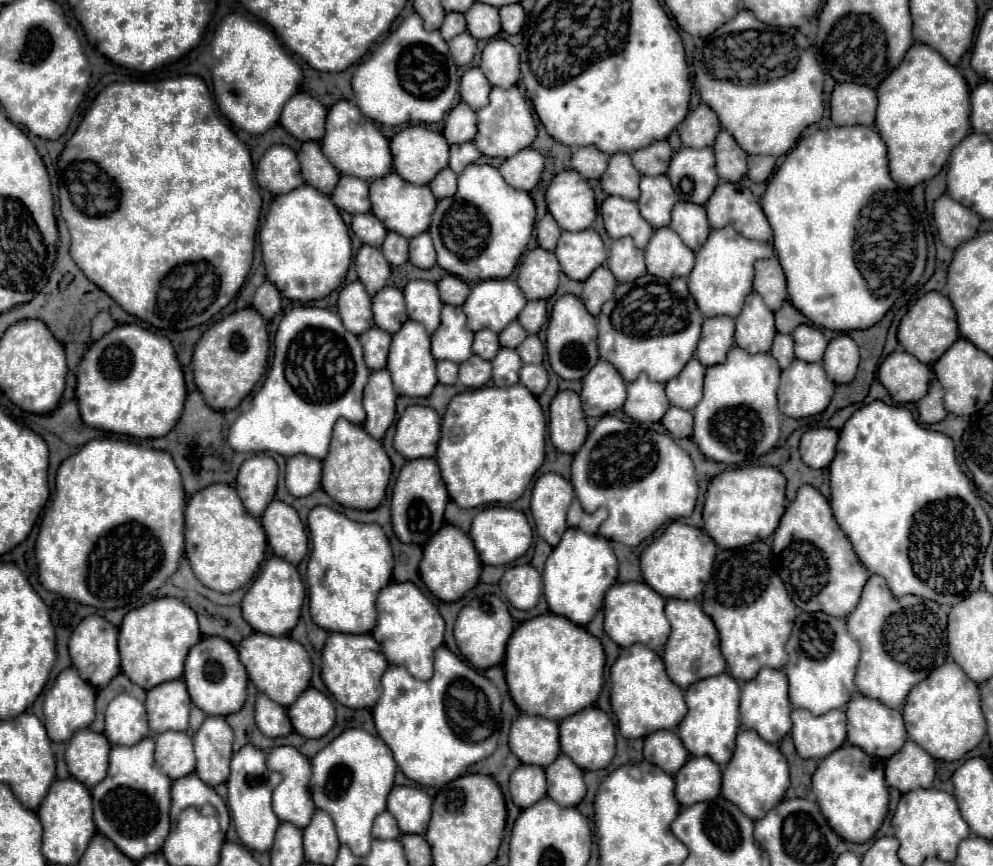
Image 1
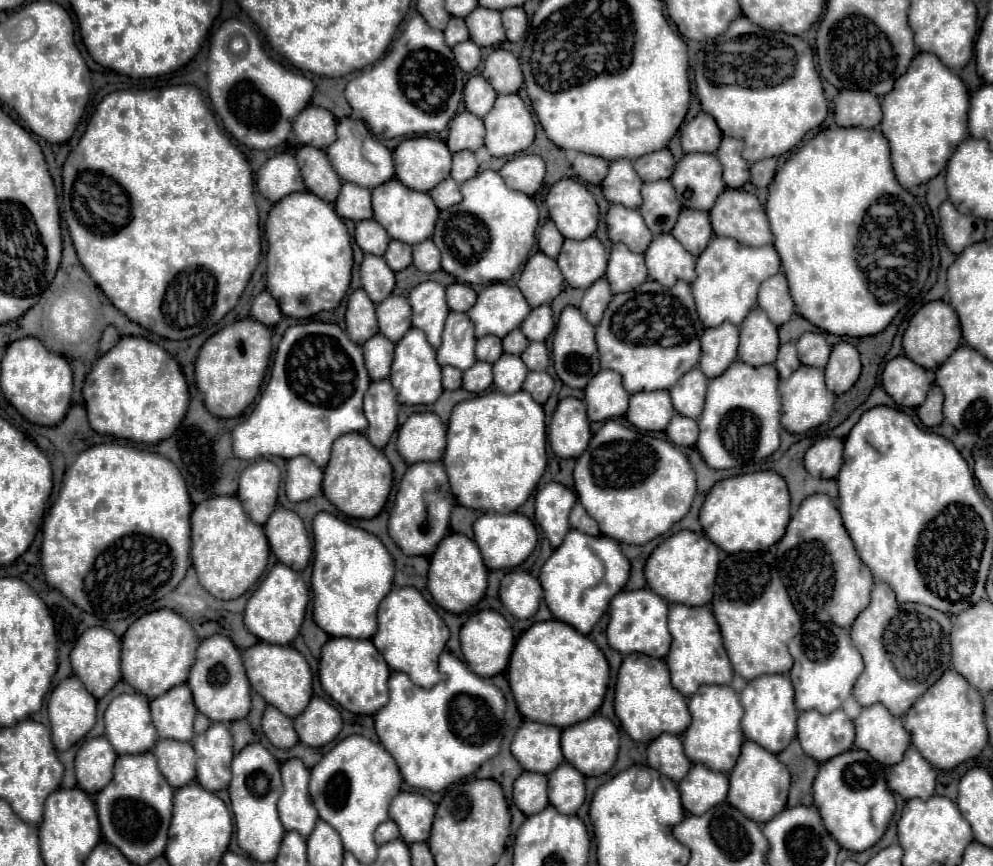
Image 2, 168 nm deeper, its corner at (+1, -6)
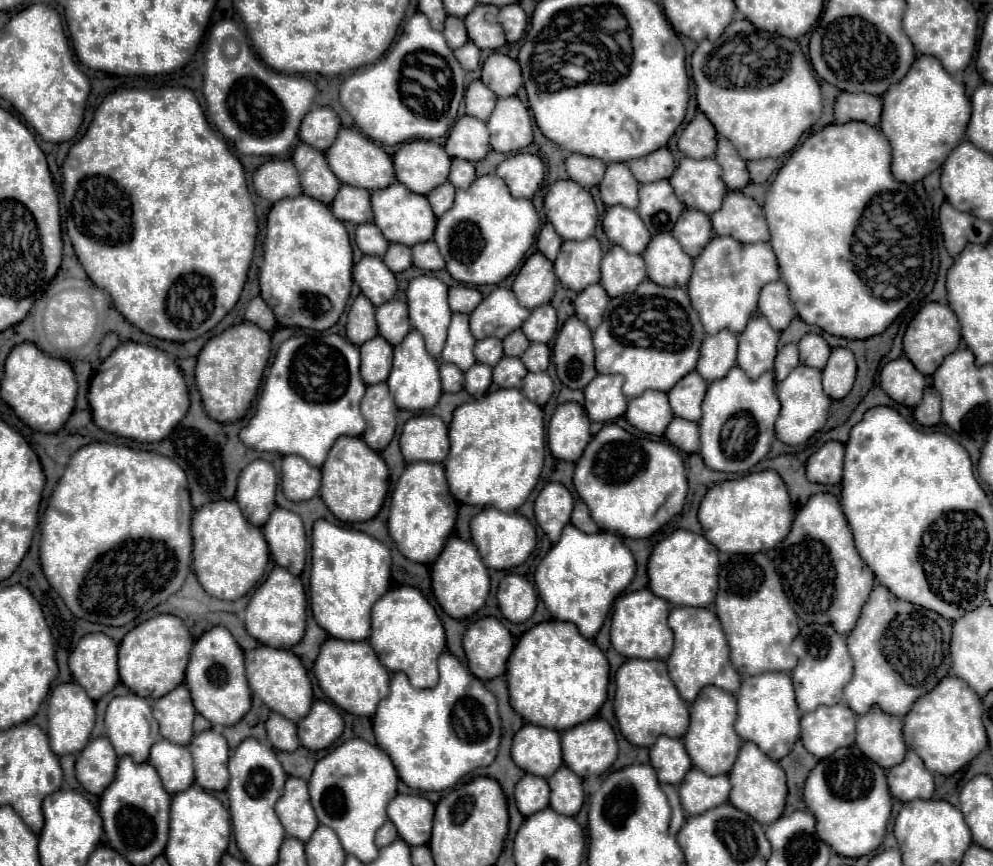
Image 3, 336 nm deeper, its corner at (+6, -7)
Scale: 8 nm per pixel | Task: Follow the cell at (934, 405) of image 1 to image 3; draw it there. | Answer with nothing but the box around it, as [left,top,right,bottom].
[913,388,941,426]

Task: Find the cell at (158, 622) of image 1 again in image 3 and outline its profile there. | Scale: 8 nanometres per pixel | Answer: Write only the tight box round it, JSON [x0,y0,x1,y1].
[119,614,193,700]

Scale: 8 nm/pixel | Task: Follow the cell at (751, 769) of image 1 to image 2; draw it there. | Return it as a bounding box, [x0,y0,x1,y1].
[728,741,790,823]

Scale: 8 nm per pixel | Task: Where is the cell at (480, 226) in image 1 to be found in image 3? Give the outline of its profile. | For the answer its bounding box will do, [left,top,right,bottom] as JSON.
[435,176,539,286]

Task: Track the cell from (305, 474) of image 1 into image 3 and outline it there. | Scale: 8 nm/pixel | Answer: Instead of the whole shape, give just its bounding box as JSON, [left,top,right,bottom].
[281,456,321,502]

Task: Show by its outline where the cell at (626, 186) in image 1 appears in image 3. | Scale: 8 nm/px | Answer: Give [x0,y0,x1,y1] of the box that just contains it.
[599,164,639,208]

